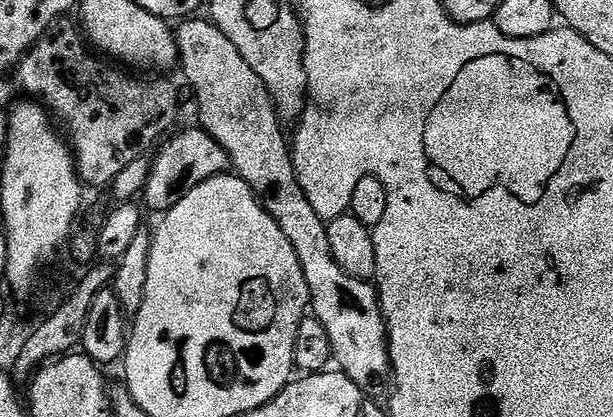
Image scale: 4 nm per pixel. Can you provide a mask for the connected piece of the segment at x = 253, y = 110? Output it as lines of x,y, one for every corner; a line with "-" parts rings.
189,18
182,21
176,29
179,66
185,69
185,78
193,89
193,98
197,101
197,118
200,129
205,130
214,140
229,153
230,167
237,177
242,178
254,194
263,203
265,210
273,217
275,224
283,228
283,236
295,248
295,256
299,256
299,264
303,268
303,276
309,285
309,300
312,317
327,328
327,336
331,340
333,362
340,373
346,374
357,387
366,392
374,392
391,378
389,369
389,333
385,330
385,317
381,314
381,303
377,300
376,285
368,281
352,278
335,264
331,257
331,240
327,240
327,222
315,214
311,203
303,192
293,167
293,155
287,136
281,132
282,121
269,98
269,90
251,72
251,64
239,56
239,48
231,44
231,40
214,25
211,20

